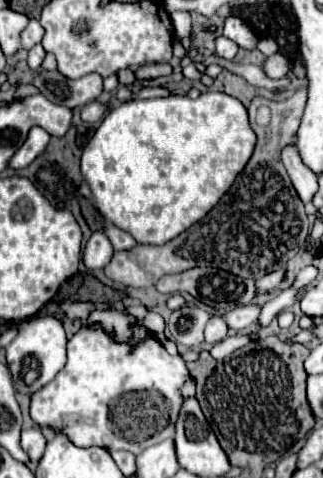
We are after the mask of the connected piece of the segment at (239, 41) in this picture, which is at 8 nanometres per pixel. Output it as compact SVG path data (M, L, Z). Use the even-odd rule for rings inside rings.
M228 17L222 27L222 35L232 39L240 49L254 51L258 47L256 35L246 27L246 23L240 17Z

